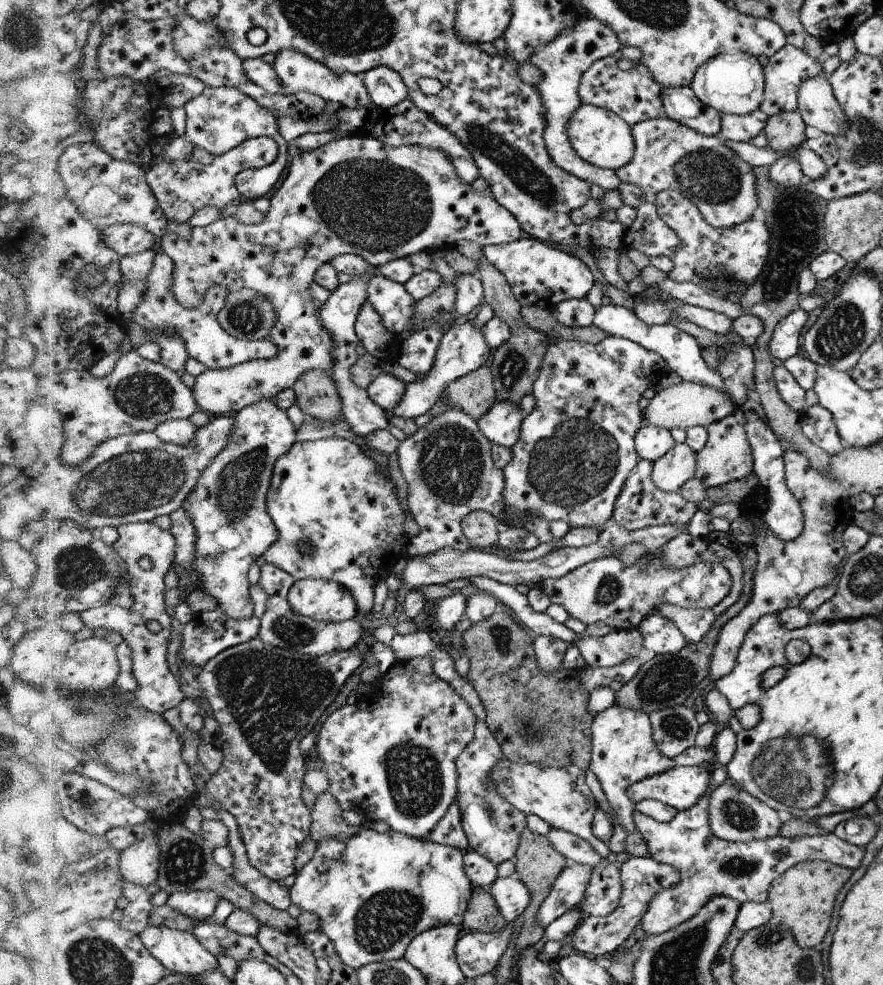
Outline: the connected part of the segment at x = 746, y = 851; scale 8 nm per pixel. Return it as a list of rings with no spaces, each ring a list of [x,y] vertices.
[[[704,793],[696,805],[691,806],[689,809],[678,811],[678,814],[668,822],[658,822],[657,819],[650,818],[640,811],[634,813],[633,819],[637,825],[637,831],[645,840],[650,856],[653,859],[657,859],[659,863],[666,863],[678,869],[681,874],[681,881],[679,883],[670,886],[666,890],[661,890],[649,902],[647,913],[642,917],[642,928],[646,937],[668,933],[675,926],[690,921],[695,915],[701,912],[710,899],[717,896],[730,897],[741,903],[750,901],[755,903],[767,902],[769,889],[772,887],[774,880],[801,862],[828,861],[835,865],[856,869],[860,866],[865,852],[864,848],[841,839],[835,833],[812,835],[811,837],[800,837],[792,840],[778,835],[769,839],[753,840],[745,843],[725,841],[718,838],[711,830],[708,793]]]

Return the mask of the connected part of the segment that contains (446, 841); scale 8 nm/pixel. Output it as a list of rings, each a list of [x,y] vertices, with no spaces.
[[[454,800],[442,821],[424,841],[434,841],[443,845],[457,847],[463,852],[469,850],[469,837],[461,821],[461,808]]]

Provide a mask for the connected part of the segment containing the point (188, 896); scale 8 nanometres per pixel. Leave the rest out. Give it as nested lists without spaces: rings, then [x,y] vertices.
[[[212,889],[174,893],[168,900],[168,904],[182,911],[194,922],[198,919],[205,922],[208,917],[214,916],[220,902],[221,896]]]

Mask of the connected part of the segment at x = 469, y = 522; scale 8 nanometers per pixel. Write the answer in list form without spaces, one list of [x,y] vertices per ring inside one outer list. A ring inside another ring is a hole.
[[[474,511],[461,522],[462,530],[474,549],[493,550],[499,540],[500,522],[488,511]]]

